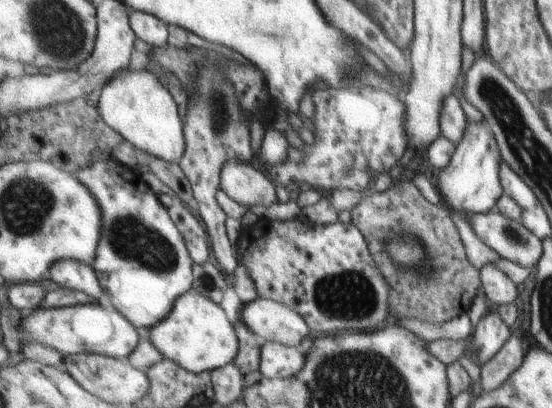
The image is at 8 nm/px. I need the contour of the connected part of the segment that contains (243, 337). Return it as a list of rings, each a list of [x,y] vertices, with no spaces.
[[[240,302],[237,308],[237,320],[233,326],[238,342],[237,352],[230,363],[233,367],[239,369],[240,374],[244,376],[247,372],[255,372],[255,370],[258,370],[260,342],[240,321],[240,308],[242,304]]]

